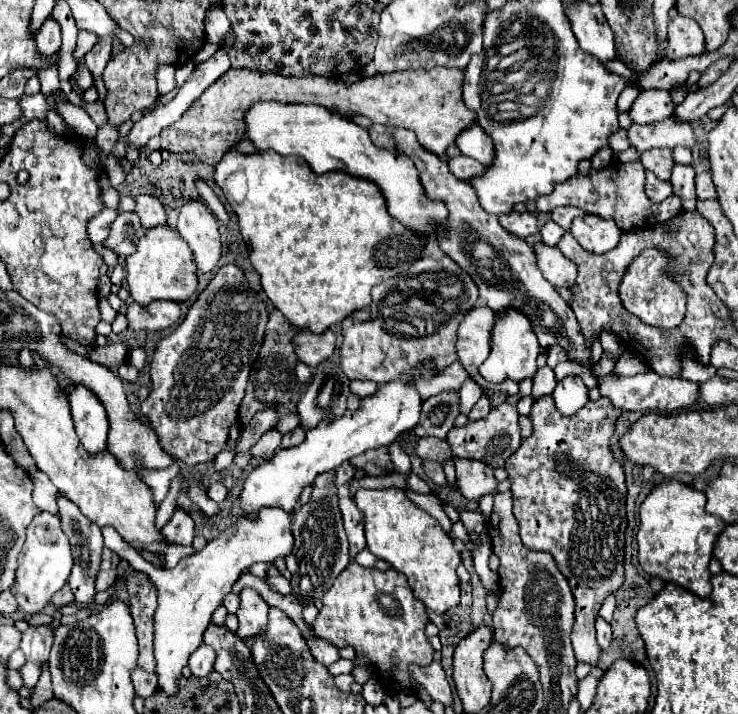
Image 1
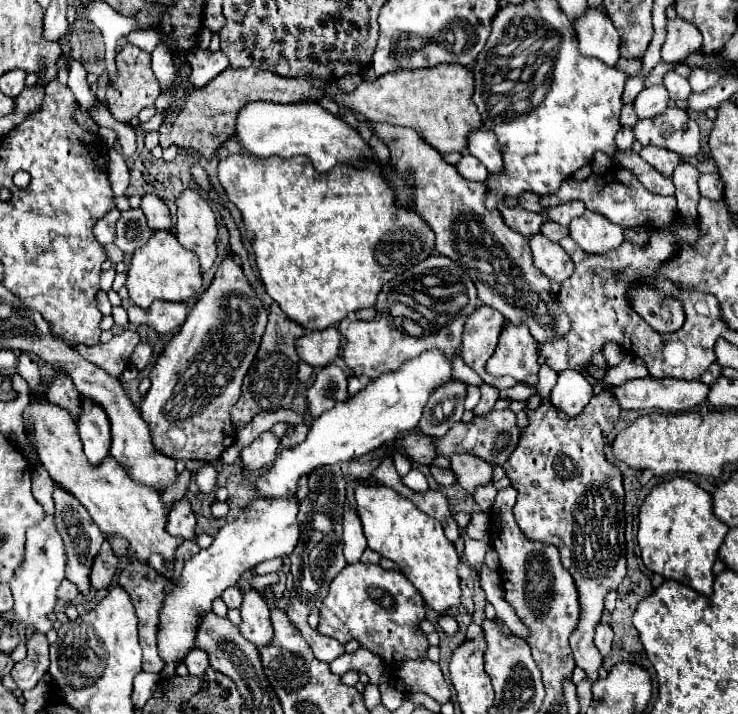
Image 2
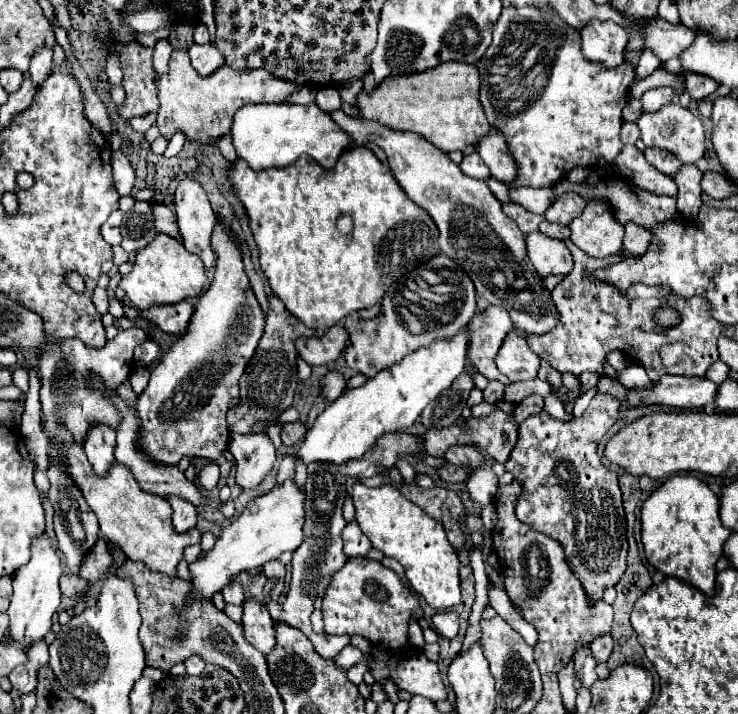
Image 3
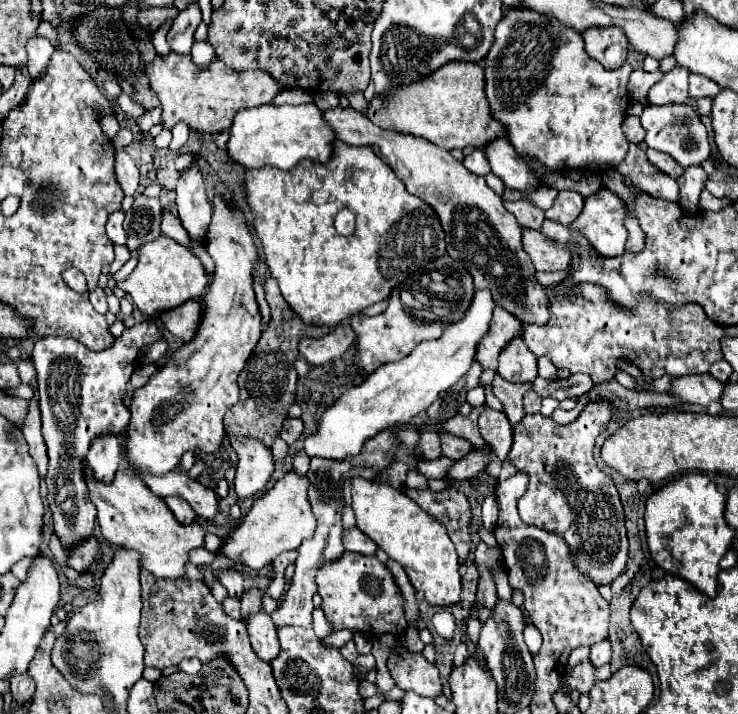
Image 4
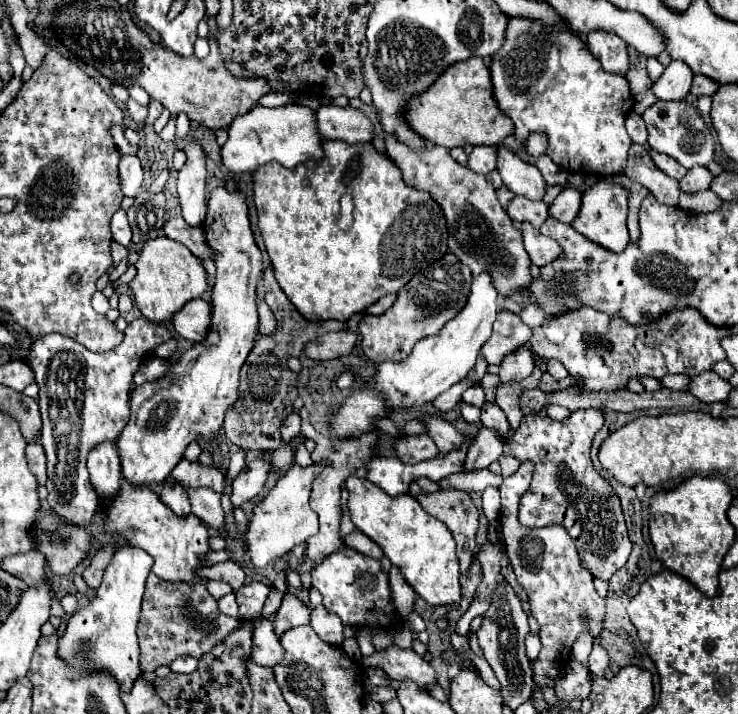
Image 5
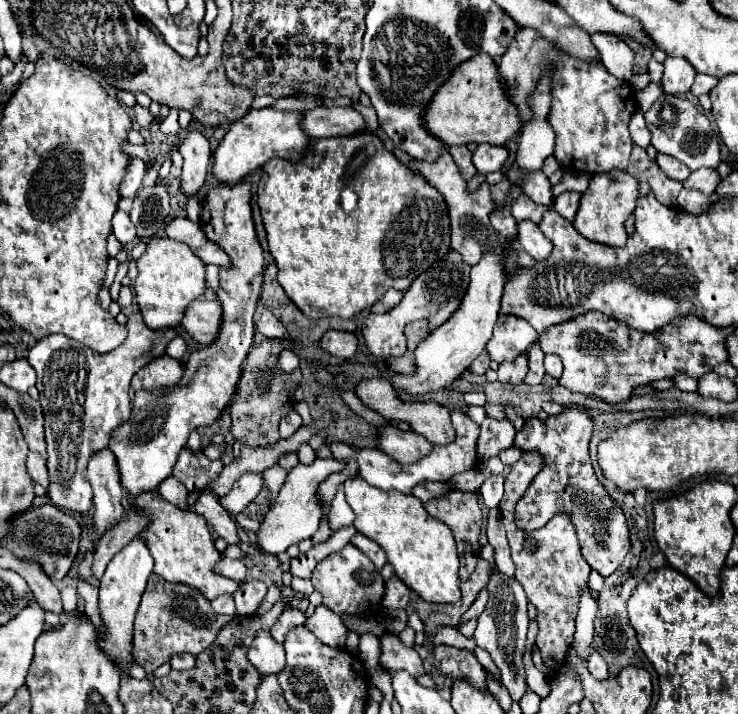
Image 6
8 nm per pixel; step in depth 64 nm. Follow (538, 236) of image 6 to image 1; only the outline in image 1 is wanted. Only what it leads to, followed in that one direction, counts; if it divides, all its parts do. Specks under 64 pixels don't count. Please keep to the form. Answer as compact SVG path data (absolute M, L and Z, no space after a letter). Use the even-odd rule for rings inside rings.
M536 242L534 244L534 252L536 252L536 260L538 260L538 268L542 270L544 278L554 284L554 286L564 286L570 288L574 284L576 278L576 266L572 264L572 260L568 260L560 248L556 246L548 246L544 242Z

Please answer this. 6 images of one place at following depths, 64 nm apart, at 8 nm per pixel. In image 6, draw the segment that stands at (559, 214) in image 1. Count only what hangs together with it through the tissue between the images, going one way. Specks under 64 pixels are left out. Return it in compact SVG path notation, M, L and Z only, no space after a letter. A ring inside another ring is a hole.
M564 192L560 196L556 196L554 200L554 210L564 216L566 220L574 220L576 216L576 210L578 210L578 202L580 202L580 196L578 192Z

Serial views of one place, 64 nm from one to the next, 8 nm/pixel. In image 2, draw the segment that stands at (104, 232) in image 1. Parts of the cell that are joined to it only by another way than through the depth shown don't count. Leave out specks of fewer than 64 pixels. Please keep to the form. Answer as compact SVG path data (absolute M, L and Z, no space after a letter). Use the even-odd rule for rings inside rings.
M110 210L98 224L94 226L94 236L100 244L112 244L116 240L116 220L120 220L120 210Z

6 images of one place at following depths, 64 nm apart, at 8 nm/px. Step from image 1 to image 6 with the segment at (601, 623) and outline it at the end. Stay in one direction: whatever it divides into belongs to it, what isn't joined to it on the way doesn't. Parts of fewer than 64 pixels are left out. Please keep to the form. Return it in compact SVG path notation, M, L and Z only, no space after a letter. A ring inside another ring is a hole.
M592 652L592 656L588 658L588 670L596 680L606 680L608 678L608 668L604 658L598 652Z

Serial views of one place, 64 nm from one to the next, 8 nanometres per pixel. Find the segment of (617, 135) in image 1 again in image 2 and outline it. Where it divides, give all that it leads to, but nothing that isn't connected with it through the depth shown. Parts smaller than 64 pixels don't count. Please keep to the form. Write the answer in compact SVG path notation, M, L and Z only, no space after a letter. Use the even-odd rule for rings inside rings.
M622 126L618 136L616 136L616 144L618 148L630 148L634 142L634 134L632 134L632 128L630 126Z

